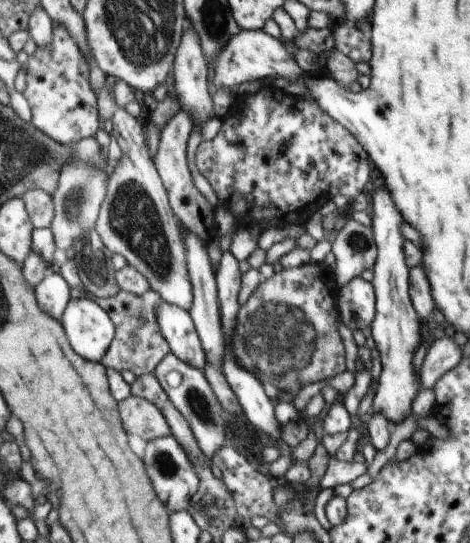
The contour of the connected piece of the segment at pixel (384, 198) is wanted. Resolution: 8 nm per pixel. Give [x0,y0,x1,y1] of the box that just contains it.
[369,187,422,426]

